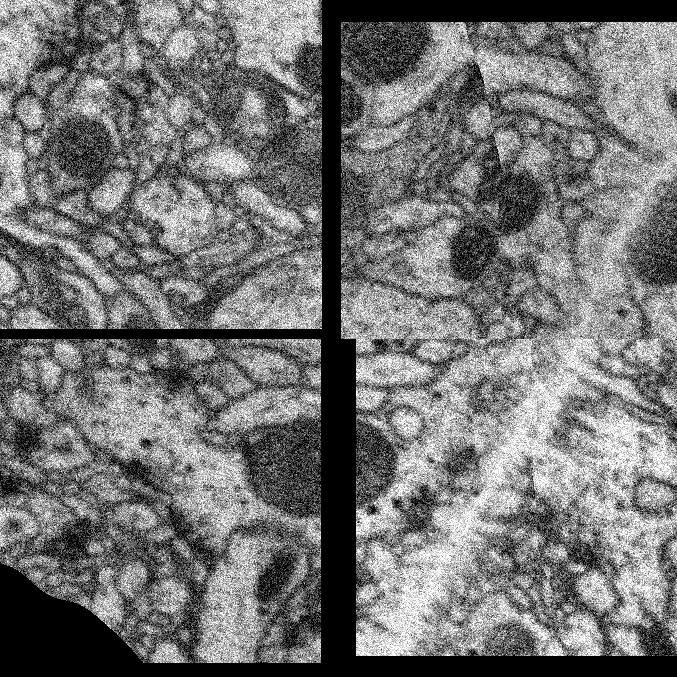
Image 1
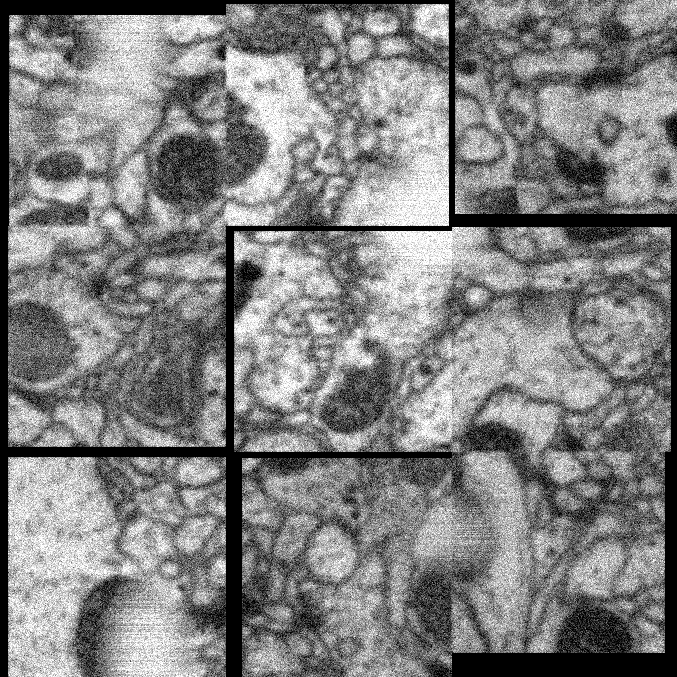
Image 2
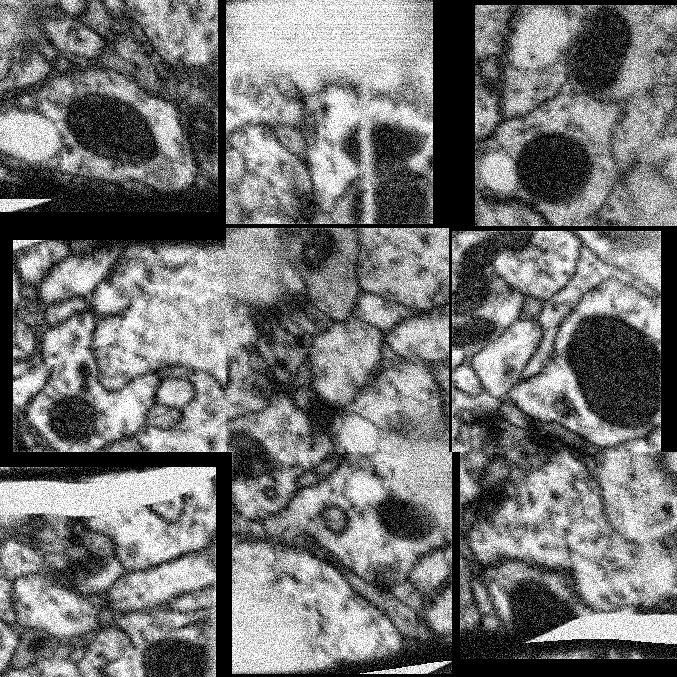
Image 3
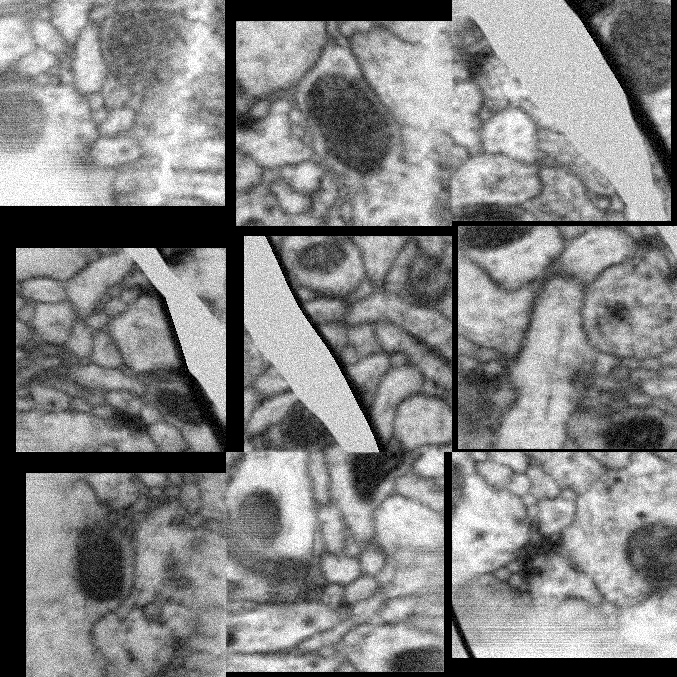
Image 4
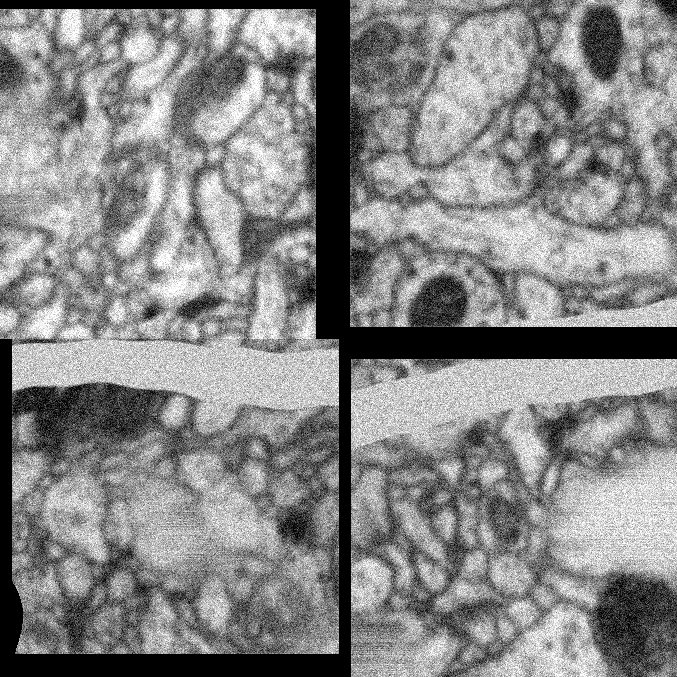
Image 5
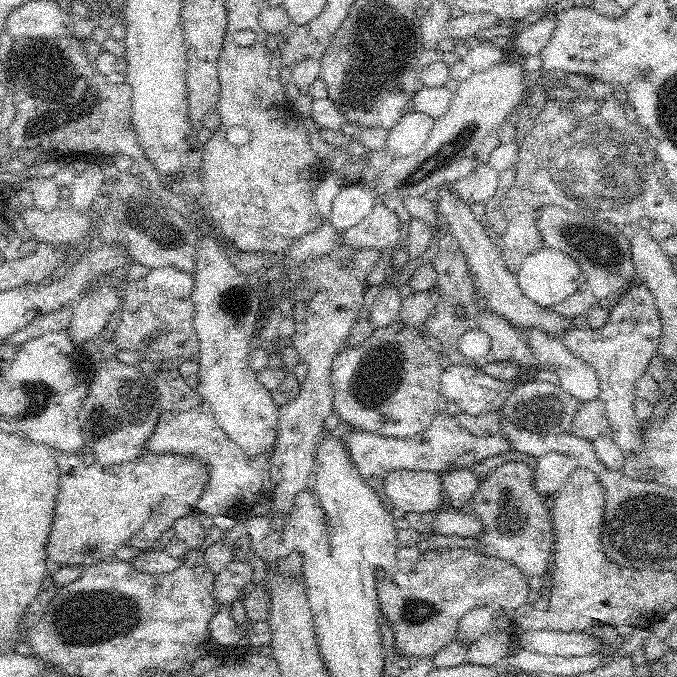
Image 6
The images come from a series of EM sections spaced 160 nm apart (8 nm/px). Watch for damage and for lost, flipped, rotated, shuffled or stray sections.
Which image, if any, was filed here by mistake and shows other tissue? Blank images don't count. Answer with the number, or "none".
3

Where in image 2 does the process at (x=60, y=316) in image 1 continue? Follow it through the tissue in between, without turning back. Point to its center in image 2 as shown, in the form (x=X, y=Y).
(x=186, y=62)

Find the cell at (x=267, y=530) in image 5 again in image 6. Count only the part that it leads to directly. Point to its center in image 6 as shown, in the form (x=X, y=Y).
(x=435, y=101)

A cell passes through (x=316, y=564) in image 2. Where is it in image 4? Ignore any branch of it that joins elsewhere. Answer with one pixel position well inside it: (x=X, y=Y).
(x=509, y=132)

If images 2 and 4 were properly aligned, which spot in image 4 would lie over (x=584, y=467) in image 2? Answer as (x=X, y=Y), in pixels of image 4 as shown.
(x=388, y=606)

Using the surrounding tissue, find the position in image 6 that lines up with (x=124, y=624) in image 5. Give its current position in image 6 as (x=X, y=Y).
(x=599, y=16)

